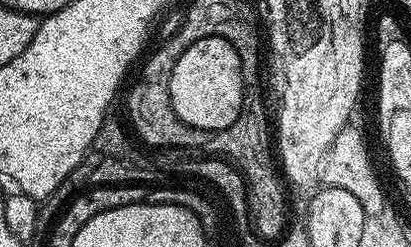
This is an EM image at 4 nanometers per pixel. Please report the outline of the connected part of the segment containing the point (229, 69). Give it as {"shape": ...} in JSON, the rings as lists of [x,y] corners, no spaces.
{"shape":[[[221,37],[197,39],[173,62],[167,86],[176,117],[188,130],[227,129],[243,109],[241,59],[237,51]]]}

